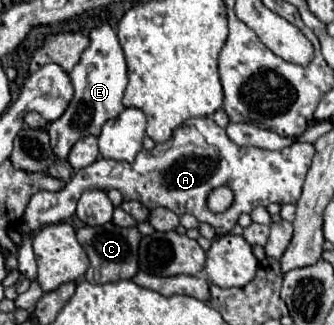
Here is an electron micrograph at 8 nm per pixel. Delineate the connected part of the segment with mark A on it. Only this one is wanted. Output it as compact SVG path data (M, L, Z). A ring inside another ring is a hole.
M191 118L187 126L197 128L205 138L207 146L157 146L153 152L141 150L135 162L117 162L107 158L97 158L87 168L75 172L75 176L59 192L37 192L23 214L23 232L37 232L39 226L49 226L67 220L75 214L77 198L87 190L119 190L125 200L137 200L145 208L155 210L159 206L173 210L177 216L193 214L199 222L211 224L219 236L227 234L235 224L239 214L251 212L257 206L277 204L295 204L303 190L305 174L311 166L315 148L313 144L293 144L285 150L261 150L253 146L233 144L225 130L219 128L211 118ZM227 186L233 192L233 204L221 214L213 214L207 208L207 196L215 190Z

